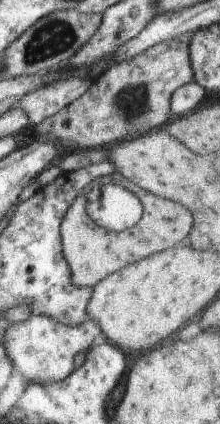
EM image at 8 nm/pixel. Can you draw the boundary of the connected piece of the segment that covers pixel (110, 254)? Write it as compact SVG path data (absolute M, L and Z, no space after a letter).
M123 180L121 185L139 197L139 201L143 205L143 217L135 227L121 231L121 233L107 231L89 219L85 209L85 204L88 202L85 195L87 195L89 187L84 187L76 195L61 220L62 254L67 262L73 285L92 289L103 277L119 271L121 267L135 263L137 259L143 259L151 253L179 245L191 231L193 215L183 205L173 203L173 200L169 201L161 196L155 197L155 194L146 192L129 180Z

